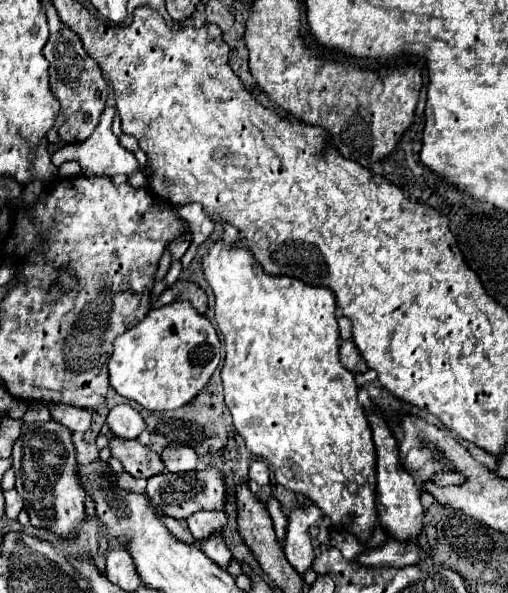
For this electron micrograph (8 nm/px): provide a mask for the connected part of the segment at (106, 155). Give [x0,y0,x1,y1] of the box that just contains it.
[51,107,151,179]

